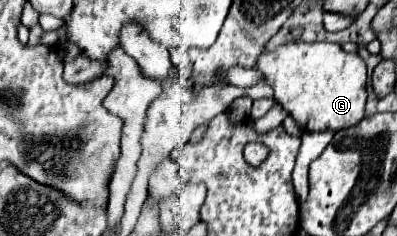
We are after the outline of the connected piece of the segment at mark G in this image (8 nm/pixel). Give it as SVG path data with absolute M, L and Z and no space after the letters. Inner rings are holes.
M284 43L274 51L262 51L254 65L266 85L274 89L274 99L300 123L304 131L346 129L364 117L366 105L366 65L358 53L344 53L336 43Z

